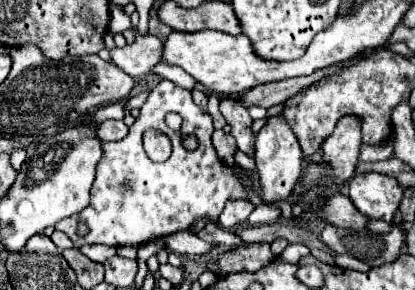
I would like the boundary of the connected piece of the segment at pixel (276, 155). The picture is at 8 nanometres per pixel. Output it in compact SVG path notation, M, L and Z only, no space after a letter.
M273 116L269 118L267 126L259 132L255 142L255 170L261 178L261 200L263 204L271 206L275 202L283 202L291 196L297 180L303 174L303 154L299 142L291 128L287 126L285 118Z

